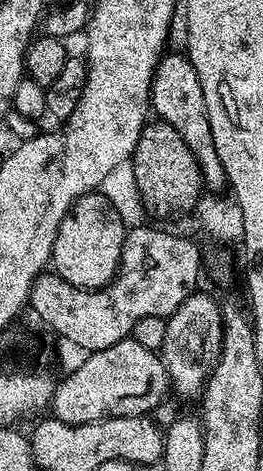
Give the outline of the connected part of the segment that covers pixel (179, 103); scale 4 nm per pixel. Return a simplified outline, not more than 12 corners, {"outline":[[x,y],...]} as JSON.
{"outline":[[163,53],[150,104],[180,132],[210,192],[228,186],[200,76],[185,53]]}

